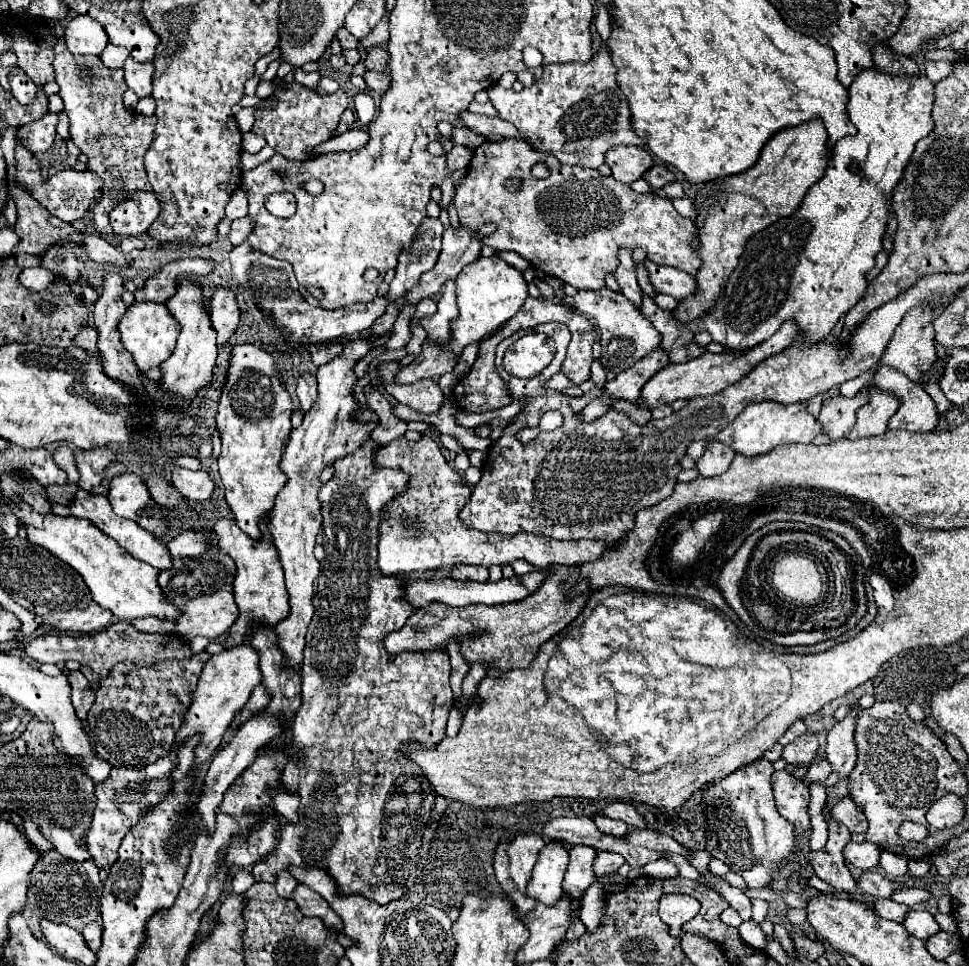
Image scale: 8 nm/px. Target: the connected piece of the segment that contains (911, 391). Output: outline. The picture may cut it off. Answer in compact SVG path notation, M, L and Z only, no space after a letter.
M882 366L874 378L874 384L886 392L894 392L900 398L898 412L890 418L890 430L912 430L912 432L932 432L938 424L938 414L932 398L922 386L908 380L894 368Z

